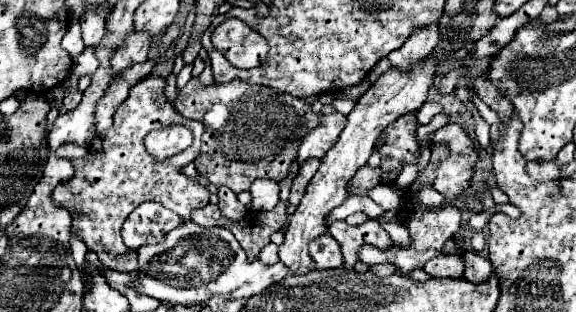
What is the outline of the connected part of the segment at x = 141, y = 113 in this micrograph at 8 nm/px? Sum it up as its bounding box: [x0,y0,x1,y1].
[53,77,209,271]

